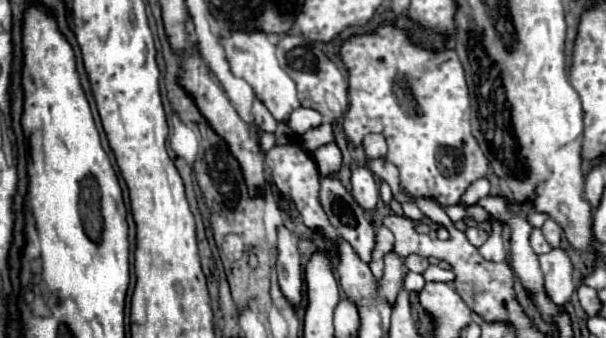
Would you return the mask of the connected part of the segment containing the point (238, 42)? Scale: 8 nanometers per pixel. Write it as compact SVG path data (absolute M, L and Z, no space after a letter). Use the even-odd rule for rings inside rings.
M234 30L230 32L228 36L222 36L220 40L220 46L224 48L226 52L226 60L230 64L230 70L234 76L246 80L256 96L264 102L264 106L270 110L270 114L278 120L278 130L276 130L276 142L278 144L284 144L288 142L288 136L292 134L288 124L286 124L286 118L290 116L292 110L296 110L300 106L298 98L296 98L296 84L294 80L278 66L278 60L276 60L276 44L274 44L274 38L262 30L252 30L252 32L246 32L246 30Z

